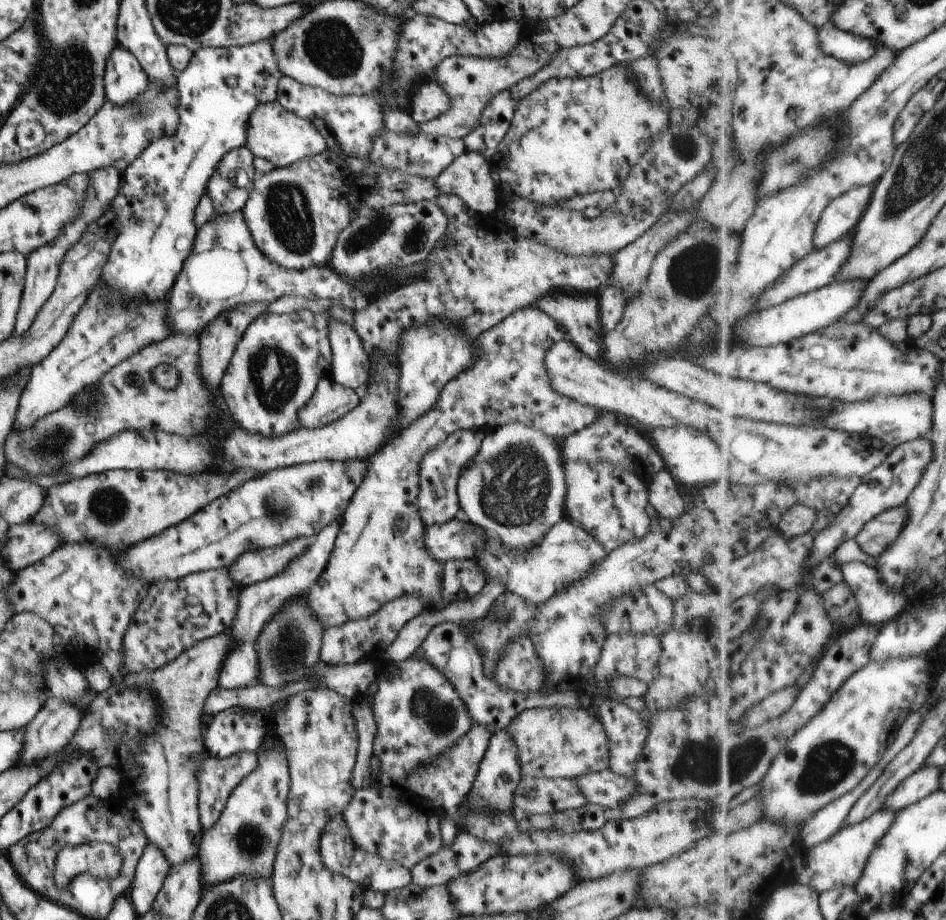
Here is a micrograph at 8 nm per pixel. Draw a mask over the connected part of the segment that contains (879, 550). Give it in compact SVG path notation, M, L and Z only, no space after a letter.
M907 506L887 510L867 522L855 540L869 556L877 559L877 556L881 556L897 540L897 536L903 532L907 520L909 520Z

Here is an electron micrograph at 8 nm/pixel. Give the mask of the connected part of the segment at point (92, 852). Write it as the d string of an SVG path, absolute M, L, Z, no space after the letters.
M85 843L63 846L55 856L55 885L67 885L73 876L87 874L96 880L113 879L119 874L117 848L107 843Z

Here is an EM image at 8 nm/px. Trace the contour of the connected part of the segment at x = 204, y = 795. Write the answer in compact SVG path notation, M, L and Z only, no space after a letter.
M235 752L227 758L221 758L221 760L204 756L199 768L195 768L195 780L197 780L196 806L202 831L208 830L217 822L231 790L241 782L243 776L251 774L255 768L257 768L257 758L255 758L255 753L251 752Z

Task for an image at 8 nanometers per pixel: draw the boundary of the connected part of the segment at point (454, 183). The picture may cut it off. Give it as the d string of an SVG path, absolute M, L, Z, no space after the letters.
M465 150L461 156L457 156L439 175L435 178L439 193L457 196L463 205L473 213L482 215L490 214L496 209L495 182L490 174L490 162L485 156L473 150Z

